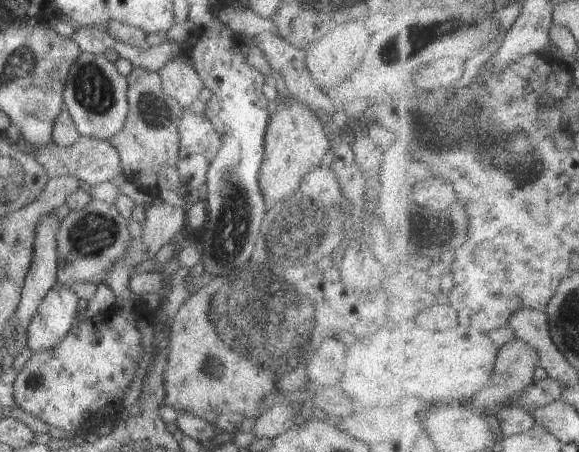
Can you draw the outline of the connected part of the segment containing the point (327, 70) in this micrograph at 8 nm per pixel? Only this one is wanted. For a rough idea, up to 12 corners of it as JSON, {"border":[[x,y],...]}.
{"border":[[341,23],[306,49],[316,89],[336,89],[354,75],[370,33]]}

